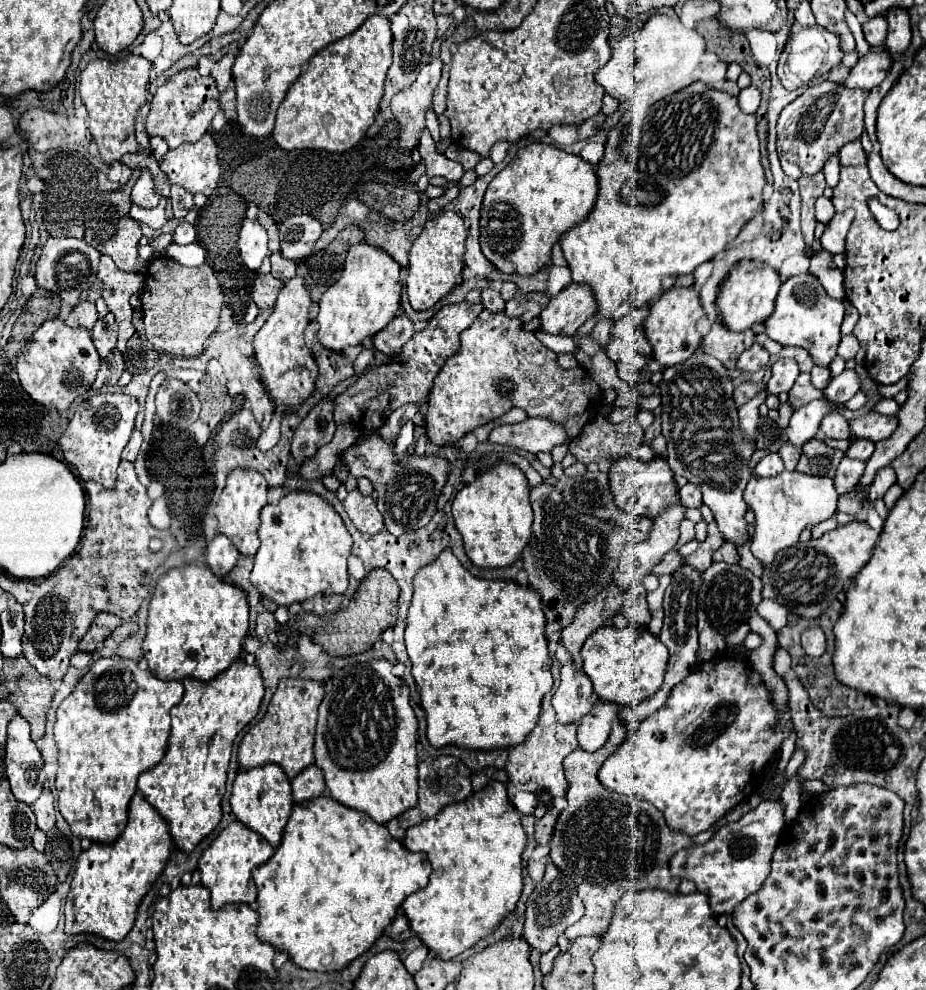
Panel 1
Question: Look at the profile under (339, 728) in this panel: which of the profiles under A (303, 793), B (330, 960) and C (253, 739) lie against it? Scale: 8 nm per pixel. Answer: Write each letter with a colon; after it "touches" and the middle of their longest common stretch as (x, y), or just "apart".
A: touches (323, 776)
B: touches (355, 809)
C: touches (316, 722)

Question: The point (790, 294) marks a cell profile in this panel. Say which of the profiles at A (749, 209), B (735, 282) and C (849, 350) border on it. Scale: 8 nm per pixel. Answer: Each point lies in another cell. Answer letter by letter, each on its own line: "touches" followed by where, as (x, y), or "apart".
A: apart
B: touches (769, 314)
C: touches (839, 344)

